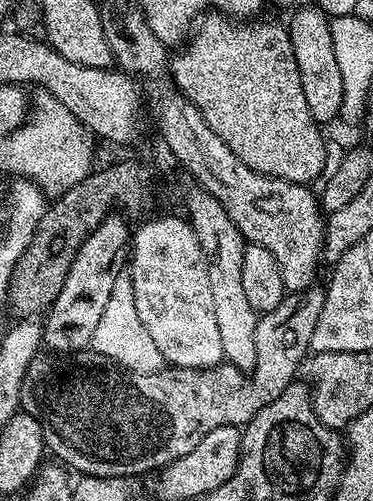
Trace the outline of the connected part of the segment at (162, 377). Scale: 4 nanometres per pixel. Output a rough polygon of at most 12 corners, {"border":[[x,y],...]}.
{"border":[[325,287],[258,318],[248,374],[38,354],[20,410],[119,479],[244,428],[295,382]]}

